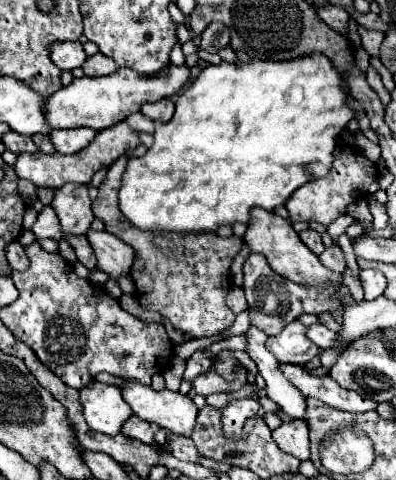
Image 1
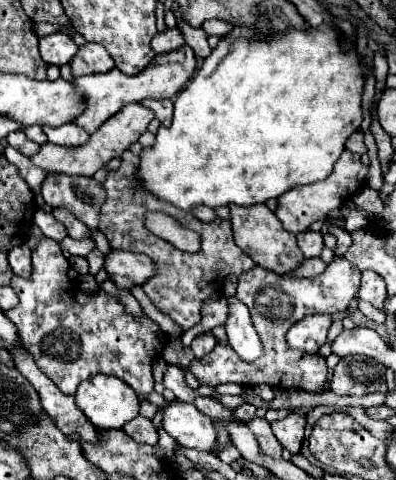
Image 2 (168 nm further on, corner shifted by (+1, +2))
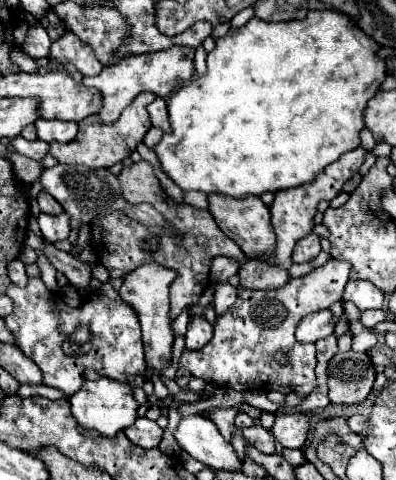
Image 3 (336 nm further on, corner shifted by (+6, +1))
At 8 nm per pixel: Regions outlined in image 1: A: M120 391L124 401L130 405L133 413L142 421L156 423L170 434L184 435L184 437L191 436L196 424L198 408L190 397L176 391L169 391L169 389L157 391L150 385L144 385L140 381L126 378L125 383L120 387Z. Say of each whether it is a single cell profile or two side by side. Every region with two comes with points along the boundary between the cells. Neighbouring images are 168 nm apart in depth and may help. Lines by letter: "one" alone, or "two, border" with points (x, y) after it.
A: one

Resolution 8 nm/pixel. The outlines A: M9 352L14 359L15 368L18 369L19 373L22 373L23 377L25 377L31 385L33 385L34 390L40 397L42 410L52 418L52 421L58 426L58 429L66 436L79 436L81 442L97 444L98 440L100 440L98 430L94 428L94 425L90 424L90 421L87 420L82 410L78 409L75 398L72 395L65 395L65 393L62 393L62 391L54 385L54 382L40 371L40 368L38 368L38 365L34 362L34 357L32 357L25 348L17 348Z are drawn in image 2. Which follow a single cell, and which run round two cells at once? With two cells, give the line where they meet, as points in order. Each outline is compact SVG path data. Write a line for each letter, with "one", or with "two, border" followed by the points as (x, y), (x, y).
A: one

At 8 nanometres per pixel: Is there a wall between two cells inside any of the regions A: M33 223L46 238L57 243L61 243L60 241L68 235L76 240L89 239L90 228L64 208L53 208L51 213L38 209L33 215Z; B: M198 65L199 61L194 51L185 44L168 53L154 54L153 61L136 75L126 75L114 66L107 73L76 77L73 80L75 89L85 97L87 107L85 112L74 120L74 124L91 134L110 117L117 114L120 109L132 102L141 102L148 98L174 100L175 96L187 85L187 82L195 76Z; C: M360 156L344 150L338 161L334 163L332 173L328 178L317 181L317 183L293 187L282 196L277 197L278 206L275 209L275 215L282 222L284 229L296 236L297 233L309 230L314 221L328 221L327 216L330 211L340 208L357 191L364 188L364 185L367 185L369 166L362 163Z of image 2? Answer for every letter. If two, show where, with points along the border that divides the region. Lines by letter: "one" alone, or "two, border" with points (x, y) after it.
A: two, border (52, 212), (51, 214), (66, 229), (68, 234)
B: one
C: one

